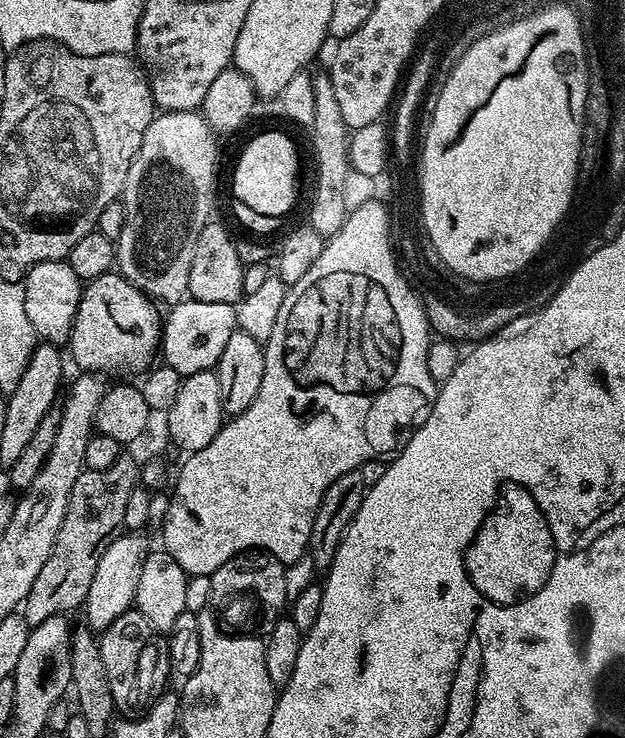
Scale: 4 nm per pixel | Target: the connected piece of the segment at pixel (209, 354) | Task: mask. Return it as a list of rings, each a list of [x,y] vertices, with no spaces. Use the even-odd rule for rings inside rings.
[[[185,298],[178,304],[171,305],[169,314],[162,324],[162,360],[178,370],[183,378],[199,372],[211,372],[222,358],[222,350],[226,350],[226,342],[230,342],[230,334],[238,329],[236,326],[236,310],[226,302],[198,302]]]

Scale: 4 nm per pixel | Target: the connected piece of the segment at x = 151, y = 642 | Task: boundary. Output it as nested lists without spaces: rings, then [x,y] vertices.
[[[135,610],[121,616],[99,633],[100,653],[106,666],[106,678],[110,682],[116,712],[135,718],[148,711],[161,696],[165,695],[170,677],[168,646],[161,633],[156,632]]]

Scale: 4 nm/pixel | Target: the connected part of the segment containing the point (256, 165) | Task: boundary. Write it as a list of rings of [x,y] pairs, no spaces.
[[[260,132],[244,149],[240,152],[240,157],[236,160],[236,169],[232,172],[232,196],[235,199],[246,202],[253,210],[258,210],[259,214],[276,215],[287,217],[287,212],[297,207],[297,187],[298,187],[298,161],[296,155],[296,145],[293,137],[287,136],[284,132]]]

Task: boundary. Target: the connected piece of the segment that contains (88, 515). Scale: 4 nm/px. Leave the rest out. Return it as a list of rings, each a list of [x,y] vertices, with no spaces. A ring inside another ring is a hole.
[[[121,454],[114,466],[106,466],[106,470],[85,470],[78,482],[74,482],[54,550],[50,558],[46,558],[46,566],[42,566],[38,578],[34,578],[34,586],[30,586],[30,594],[22,605],[22,615],[29,625],[46,622],[51,616],[72,614],[83,605],[90,582],[94,582],[94,570],[98,570],[98,562],[102,554],[106,554],[106,546],[121,535],[126,502],[130,502],[130,494],[140,479],[138,464],[136,466],[128,454]]]

